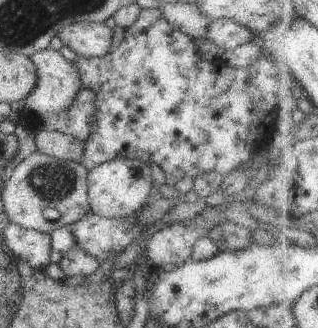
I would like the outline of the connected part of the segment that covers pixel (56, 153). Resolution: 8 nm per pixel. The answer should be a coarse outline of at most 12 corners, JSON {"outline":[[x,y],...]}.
{"outline":[[56,131],[36,132],[35,148],[61,161],[78,162],[83,141]]}

